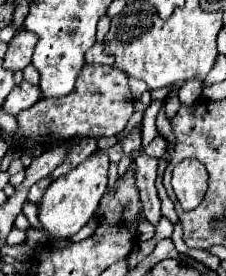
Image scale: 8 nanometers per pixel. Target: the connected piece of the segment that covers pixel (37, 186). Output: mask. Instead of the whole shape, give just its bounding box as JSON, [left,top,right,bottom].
[28,177,52,203]

